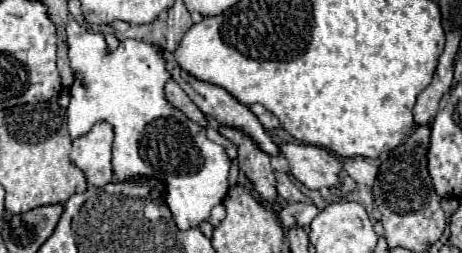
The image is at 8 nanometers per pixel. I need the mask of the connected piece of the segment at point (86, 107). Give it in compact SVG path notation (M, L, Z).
M69 19L67 25L67 43L69 43L69 59L71 69L75 73L75 83L71 85L71 101L67 107L67 127L71 139L81 137L95 125L95 121L111 123L115 131L113 143L113 173L119 181L133 175L149 175L167 181L167 205L173 213L173 221L181 231L197 227L201 221L207 221L211 209L223 203L229 189L229 165L225 149L207 139L205 129L193 123L185 113L167 103L163 95L163 85L171 77L165 69L165 59L161 57L155 45L149 45L141 39L123 39L113 53L107 53L103 33L93 33L79 25L75 19Z

